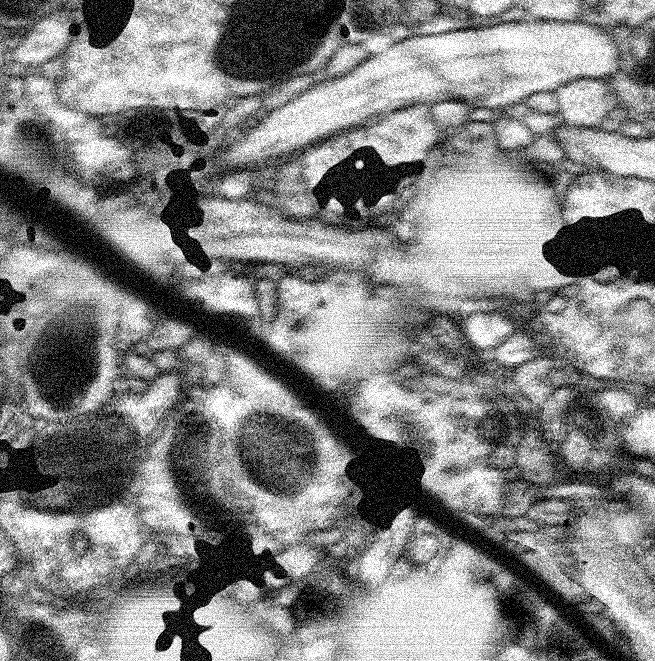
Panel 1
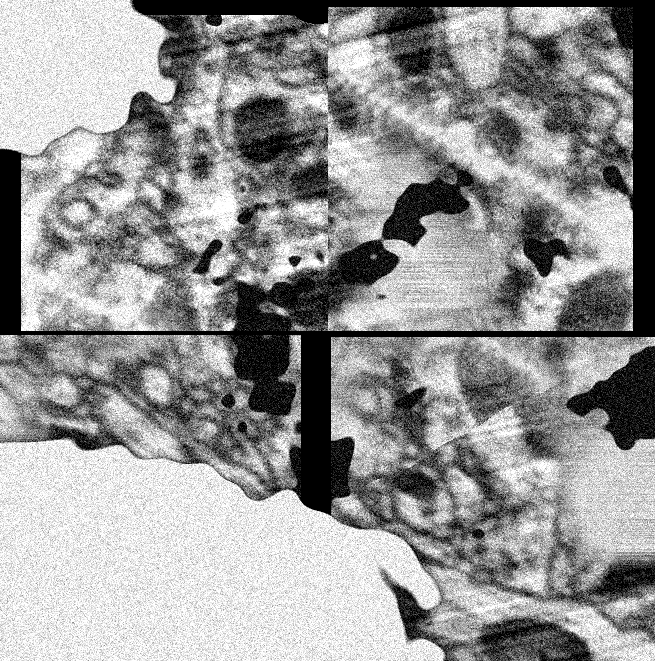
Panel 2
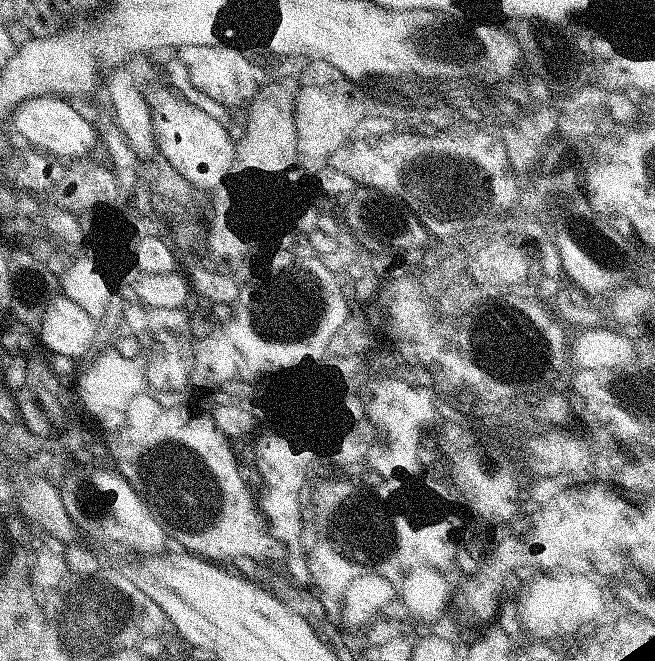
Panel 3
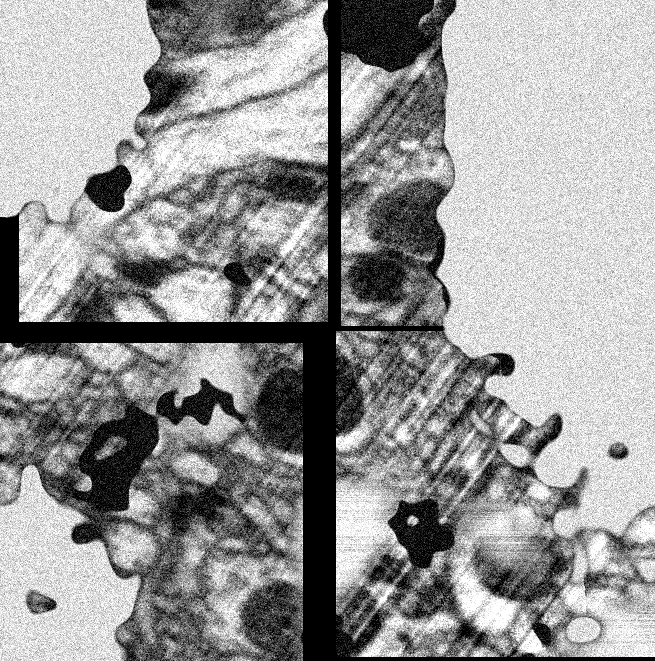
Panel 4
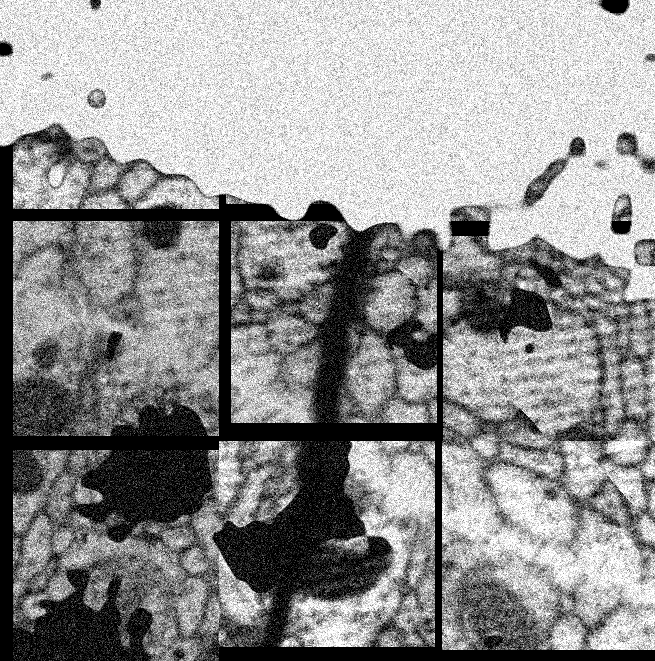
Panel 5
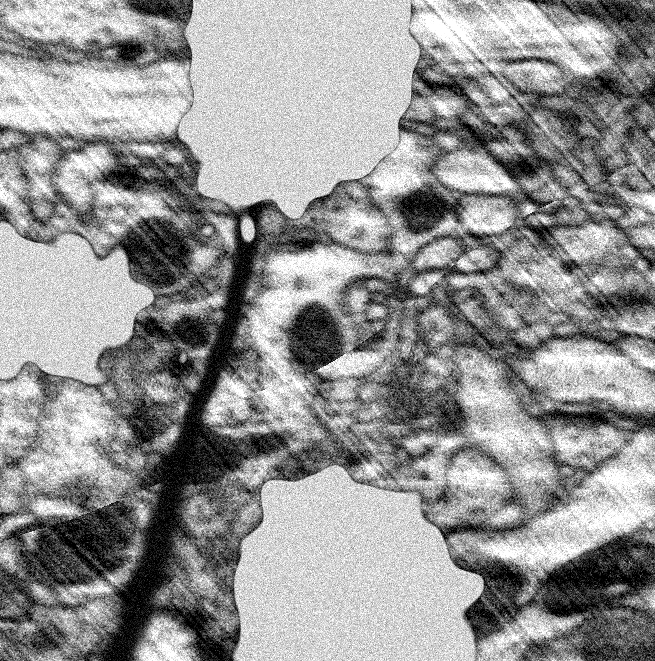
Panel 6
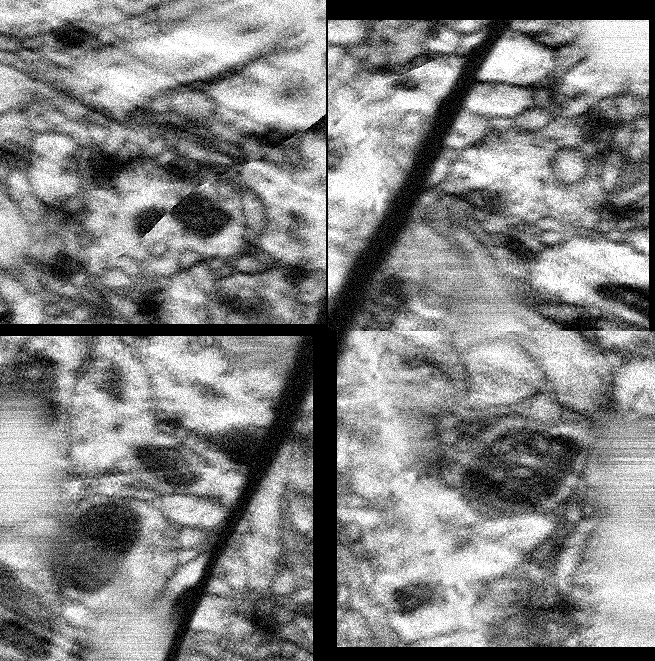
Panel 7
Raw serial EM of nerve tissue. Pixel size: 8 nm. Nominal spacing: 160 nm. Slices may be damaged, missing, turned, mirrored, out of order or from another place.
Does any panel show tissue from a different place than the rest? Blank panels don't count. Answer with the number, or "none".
5

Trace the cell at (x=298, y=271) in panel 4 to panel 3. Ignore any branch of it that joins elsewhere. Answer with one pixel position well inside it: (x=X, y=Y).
(x=325, y=116)

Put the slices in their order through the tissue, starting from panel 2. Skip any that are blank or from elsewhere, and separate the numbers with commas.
2, 1, 7, 6, 3, 4

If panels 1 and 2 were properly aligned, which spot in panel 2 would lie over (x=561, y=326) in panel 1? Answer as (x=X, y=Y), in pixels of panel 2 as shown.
(x=88, y=341)

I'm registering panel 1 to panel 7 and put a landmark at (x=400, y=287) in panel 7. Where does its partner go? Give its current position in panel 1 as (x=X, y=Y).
(x=463, y=447)

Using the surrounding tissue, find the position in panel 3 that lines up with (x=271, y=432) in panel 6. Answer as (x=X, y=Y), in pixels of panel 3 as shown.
(x=427, y=288)

